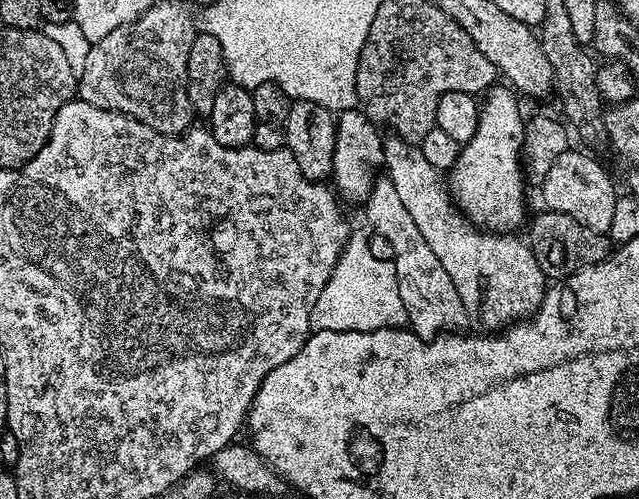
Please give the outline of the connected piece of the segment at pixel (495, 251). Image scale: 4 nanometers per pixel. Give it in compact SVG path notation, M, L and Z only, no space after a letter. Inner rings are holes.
M396 138L386 139L383 168L389 171L387 178L395 186L403 206L407 206L407 214L415 218L419 234L431 246L435 258L443 262L443 270L451 274L451 282L455 282L455 291L463 298L470 321L478 320L486 333L493 334L537 311L547 291L547 278L524 239L467 224L464 215L451 203L442 181L441 184L437 181L436 169L423 158L420 147Z

